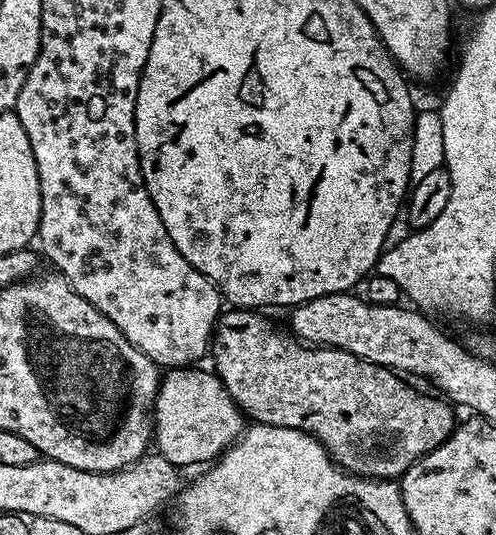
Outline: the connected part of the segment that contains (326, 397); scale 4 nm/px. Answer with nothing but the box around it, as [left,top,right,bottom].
[212,309,456,481]

